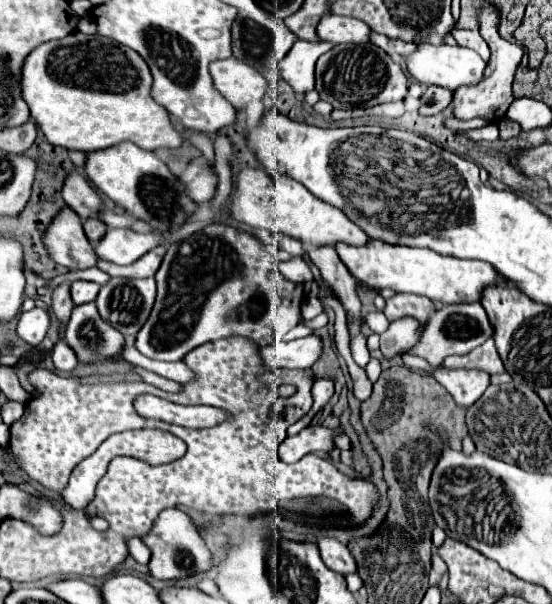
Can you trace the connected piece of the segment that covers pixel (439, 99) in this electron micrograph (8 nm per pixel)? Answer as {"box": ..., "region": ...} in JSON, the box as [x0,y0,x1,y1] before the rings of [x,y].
{"box":[420,86,452,114],"region":[[[430,86],[422,96],[420,114],[440,114],[452,102],[452,92],[440,86]]]}

